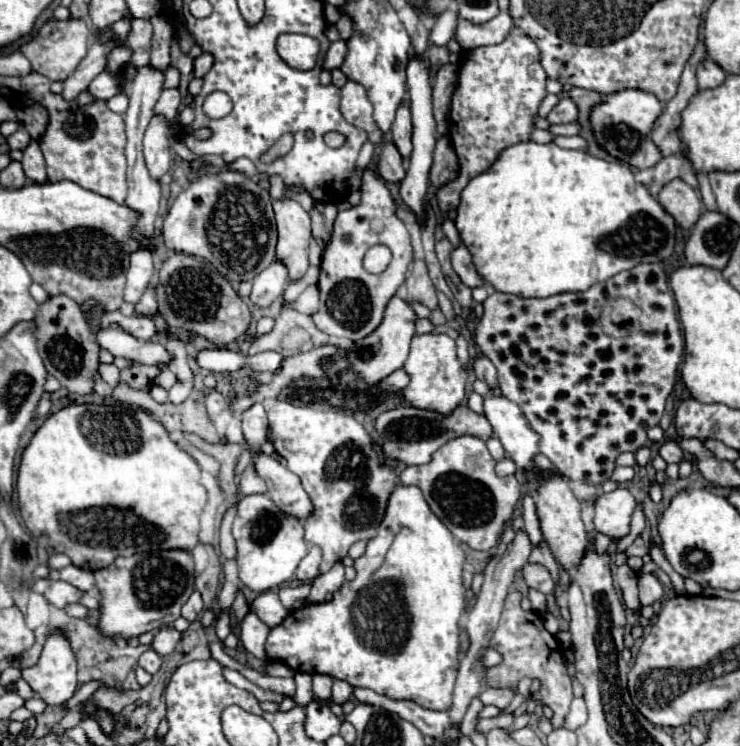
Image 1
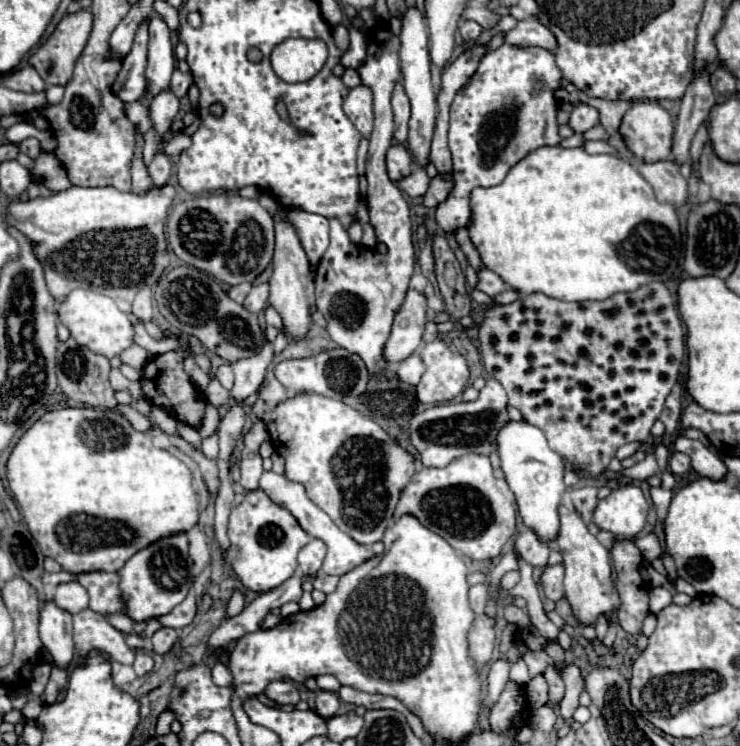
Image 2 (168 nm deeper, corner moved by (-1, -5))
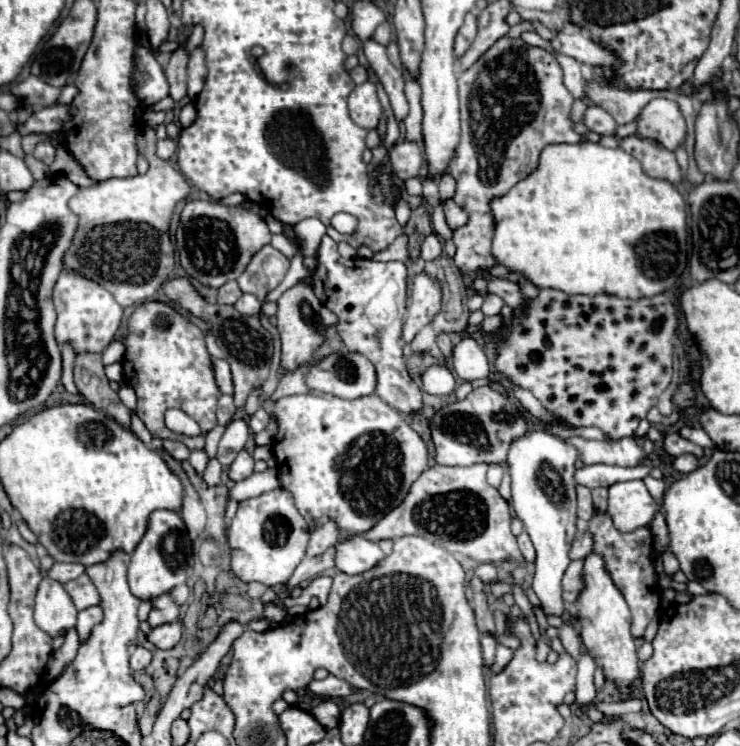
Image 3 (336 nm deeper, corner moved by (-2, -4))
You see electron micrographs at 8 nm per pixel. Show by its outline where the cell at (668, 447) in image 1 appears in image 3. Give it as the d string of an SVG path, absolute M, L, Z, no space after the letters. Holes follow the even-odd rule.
M684 454L684 456L674 458L672 466L674 466L674 470L676 470L676 472L688 474L688 472L692 472L692 470L696 470L696 468L698 468L698 458L696 458L696 456L692 456L692 454Z

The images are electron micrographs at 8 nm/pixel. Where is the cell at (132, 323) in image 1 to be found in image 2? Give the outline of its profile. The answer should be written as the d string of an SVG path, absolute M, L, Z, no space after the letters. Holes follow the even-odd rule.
M77 289L71 291L63 303L57 309L59 321L71 331L71 337L77 339L77 343L89 347L93 353L105 355L105 357L115 357L121 351L125 351L129 345L133 345L133 325L129 317L119 311L113 299L101 293L93 293L87 289Z

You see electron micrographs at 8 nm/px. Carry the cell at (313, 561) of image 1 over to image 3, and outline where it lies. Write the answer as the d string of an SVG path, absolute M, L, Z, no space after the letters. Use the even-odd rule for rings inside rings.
M326 522L324 526L316 528L312 534L310 534L310 542L308 542L308 550L306 550L306 556L320 556L324 554L338 538L338 524L336 522Z

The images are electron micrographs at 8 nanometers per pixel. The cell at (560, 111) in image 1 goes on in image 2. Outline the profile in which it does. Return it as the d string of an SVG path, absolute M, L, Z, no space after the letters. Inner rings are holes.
M579 103L573 113L571 113L571 119L569 119L569 125L577 131L577 133L585 133L593 127L599 125L599 115L597 115L597 109L589 107L589 105L583 105Z

